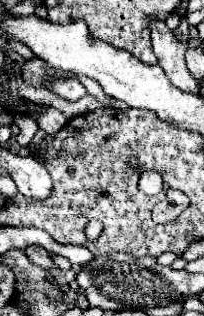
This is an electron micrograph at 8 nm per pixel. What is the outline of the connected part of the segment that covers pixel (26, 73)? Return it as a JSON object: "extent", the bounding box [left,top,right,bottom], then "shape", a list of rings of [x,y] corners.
{"extent":[22,59,46,87],"shape":[[[30,59],[30,61],[26,61],[26,65],[24,65],[24,69],[22,69],[24,81],[26,81],[28,85],[34,85],[34,87],[44,85],[44,83],[42,83],[42,77],[46,77],[44,67],[46,67],[46,63],[44,63],[42,59]]]}

